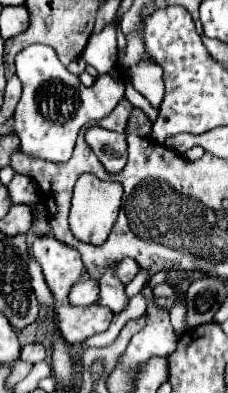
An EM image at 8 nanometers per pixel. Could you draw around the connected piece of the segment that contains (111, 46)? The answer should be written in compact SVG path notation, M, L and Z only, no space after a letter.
M114 25L104 27L100 33L94 33L88 39L88 45L82 53L82 59L92 65L98 73L108 73L116 63L116 29Z

